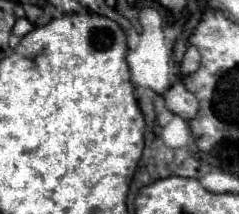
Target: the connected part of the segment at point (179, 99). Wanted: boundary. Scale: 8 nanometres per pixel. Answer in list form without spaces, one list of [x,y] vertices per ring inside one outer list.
[[[182,78],[176,80],[166,92],[164,92],[164,102],[166,108],[178,116],[182,116],[184,120],[190,120],[196,116],[198,112],[198,100],[196,96],[184,86]]]

